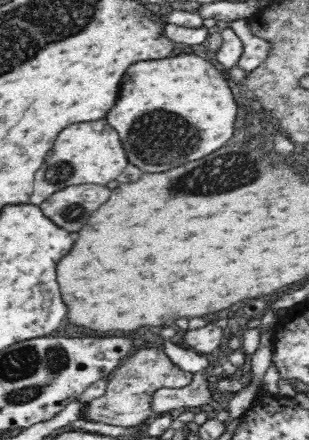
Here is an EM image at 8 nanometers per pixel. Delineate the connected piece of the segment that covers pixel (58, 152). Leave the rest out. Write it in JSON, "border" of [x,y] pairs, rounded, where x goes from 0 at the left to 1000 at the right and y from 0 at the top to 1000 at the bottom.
{"border":[[[311,273],[298,282],[239,282],[233,291],[214,291],[207,300],[194,300],[188,327],[155,350],[142,382],[129,382],[129,391],[117,389],[117,418],[97,464],[126,468],[175,436],[230,423],[343,423],[414,377],[414,355],[401,341],[408,339],[398,334],[388,305],[343,273]]]}

